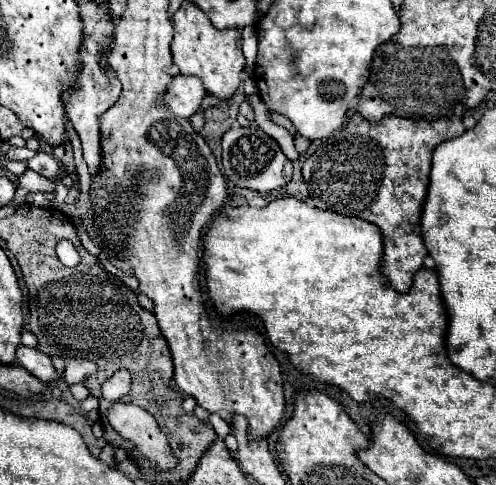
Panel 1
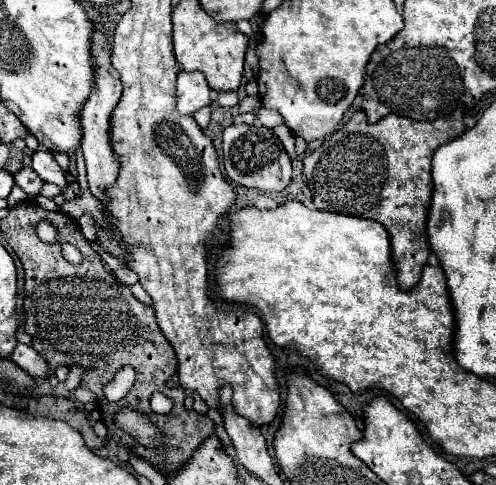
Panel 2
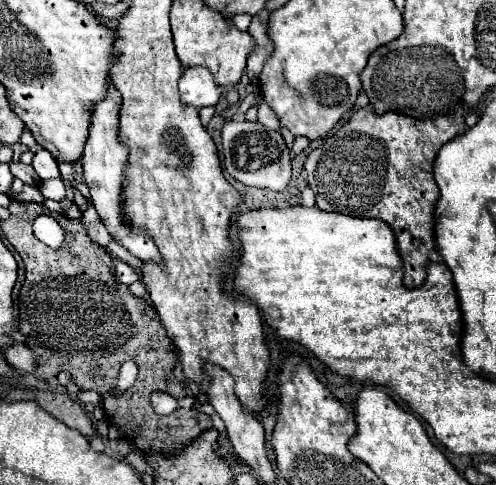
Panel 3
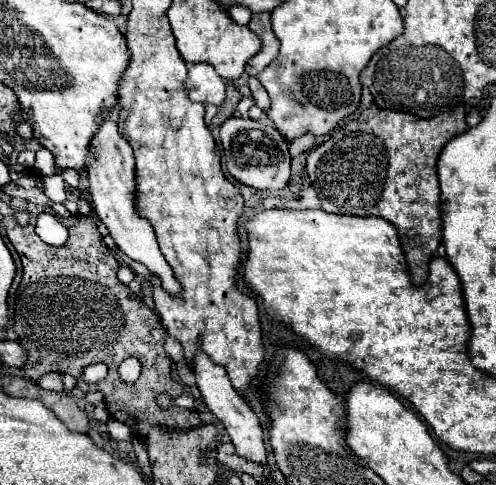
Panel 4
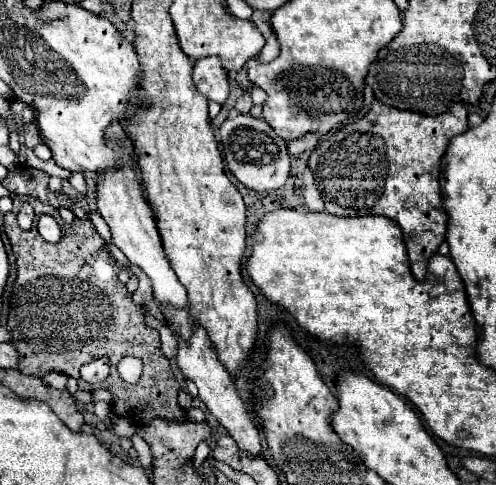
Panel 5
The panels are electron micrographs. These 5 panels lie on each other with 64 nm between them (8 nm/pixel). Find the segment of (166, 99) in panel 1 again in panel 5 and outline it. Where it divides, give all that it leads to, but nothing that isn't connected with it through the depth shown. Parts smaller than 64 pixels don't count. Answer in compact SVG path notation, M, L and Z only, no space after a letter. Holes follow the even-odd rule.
M204 58L194 62L192 70L192 80L196 90L206 96L208 100L214 100L218 104L224 104L224 100L230 94L230 84L228 84L228 74L220 66L218 58Z

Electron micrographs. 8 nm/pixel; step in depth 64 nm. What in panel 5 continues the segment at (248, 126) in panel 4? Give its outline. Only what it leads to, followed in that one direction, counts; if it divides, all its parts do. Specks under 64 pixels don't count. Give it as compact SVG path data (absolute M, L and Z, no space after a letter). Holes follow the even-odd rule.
M238 114L234 118L228 118L220 126L220 140L224 144L228 170L246 188L260 192L260 190L276 190L284 186L290 172L290 158L288 158L286 142L280 136L276 136L276 132L266 120L254 118L250 114Z

